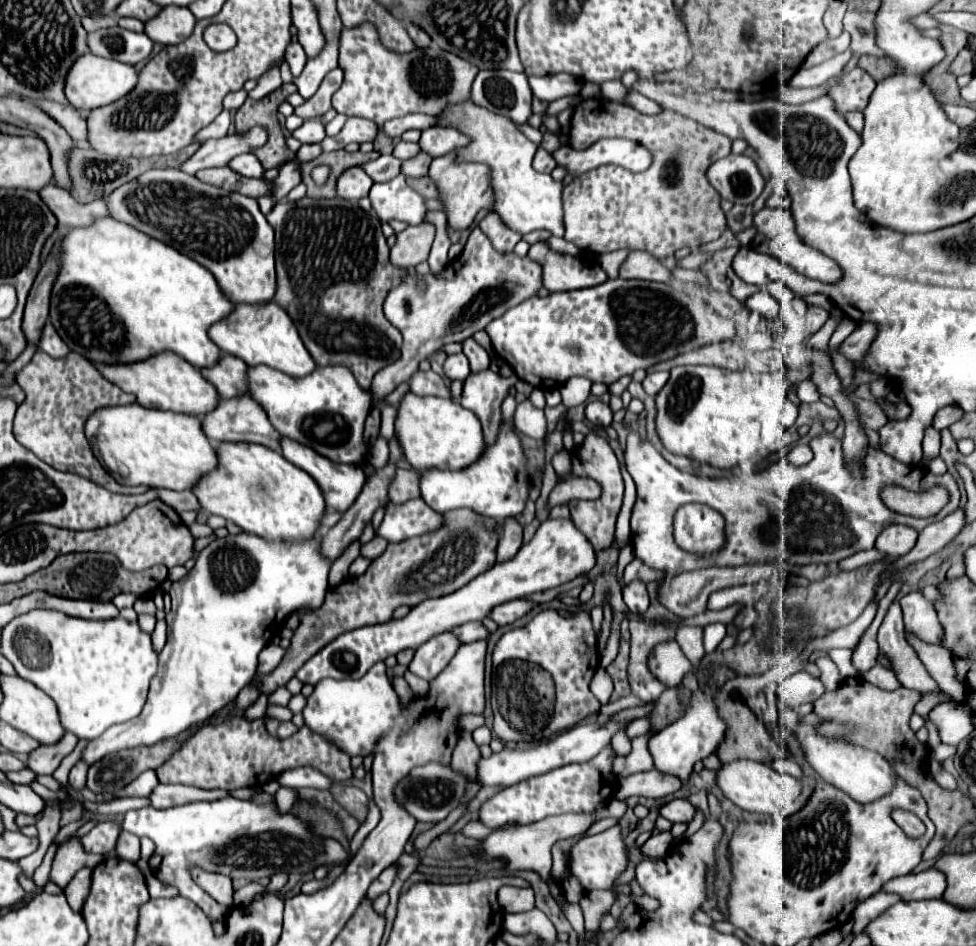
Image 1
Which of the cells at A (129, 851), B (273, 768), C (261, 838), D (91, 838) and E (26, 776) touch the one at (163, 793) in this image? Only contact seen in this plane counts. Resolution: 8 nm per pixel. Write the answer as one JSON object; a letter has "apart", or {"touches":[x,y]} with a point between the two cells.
{"A":"apart","B":{"touches":[195,786]},"C":{"touches":[187,803]},"D":"apart","E":"apart"}

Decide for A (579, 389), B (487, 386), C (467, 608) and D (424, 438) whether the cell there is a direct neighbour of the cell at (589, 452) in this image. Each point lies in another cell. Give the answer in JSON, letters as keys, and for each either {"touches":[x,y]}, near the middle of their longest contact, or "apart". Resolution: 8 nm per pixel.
{"A":"apart","B":"apart","C":{"touches":[583,533]},"D":"apart"}

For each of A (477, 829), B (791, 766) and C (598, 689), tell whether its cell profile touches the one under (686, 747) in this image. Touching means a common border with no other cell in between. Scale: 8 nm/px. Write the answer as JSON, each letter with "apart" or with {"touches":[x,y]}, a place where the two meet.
{"A":"apart","B":"apart","C":"apart"}

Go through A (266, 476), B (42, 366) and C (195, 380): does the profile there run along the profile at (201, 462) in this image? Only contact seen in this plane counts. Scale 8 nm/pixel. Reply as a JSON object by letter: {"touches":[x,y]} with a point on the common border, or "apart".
{"A":{"touches":[212,470]},"B":{"touches":[96,454]},"C":{"touches":[169,410]}}

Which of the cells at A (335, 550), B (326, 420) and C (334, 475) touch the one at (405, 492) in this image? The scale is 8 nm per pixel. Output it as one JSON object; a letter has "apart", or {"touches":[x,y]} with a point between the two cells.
{"A":{"touches":[392,485]},"B":"apart","C":"apart"}

